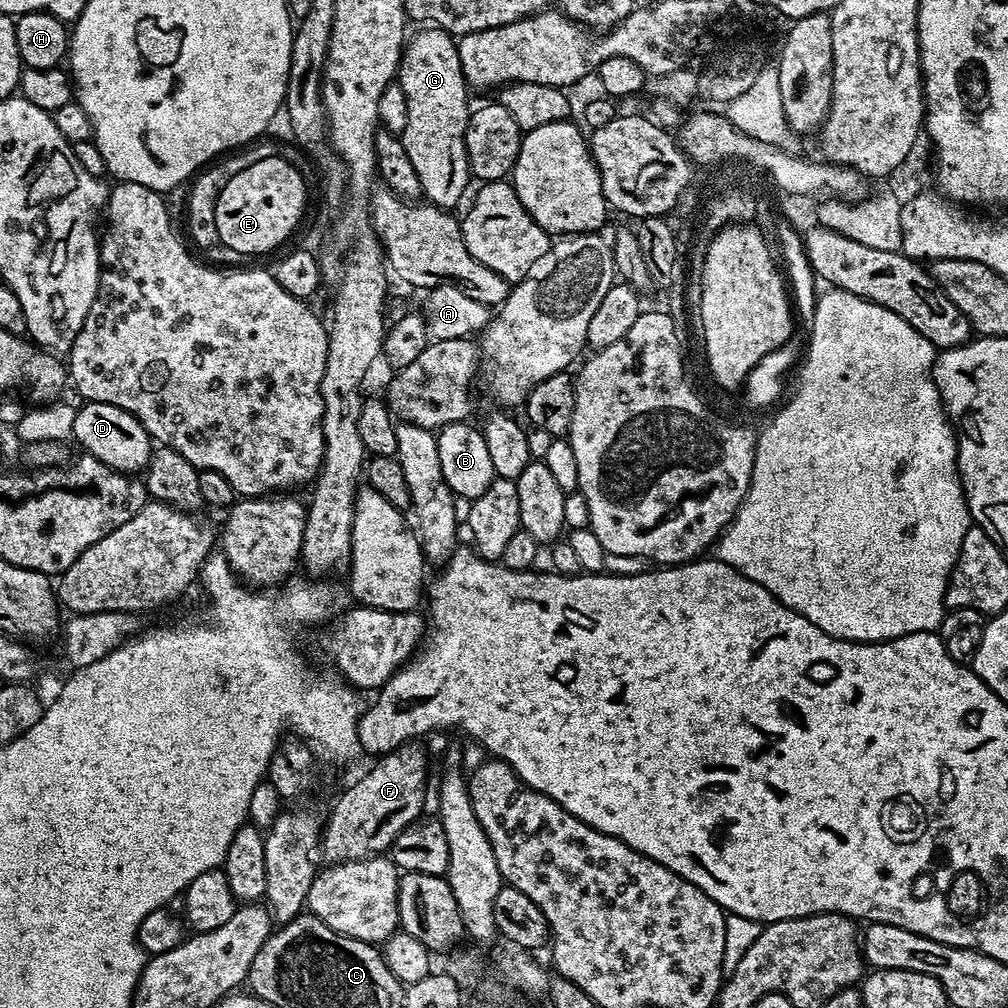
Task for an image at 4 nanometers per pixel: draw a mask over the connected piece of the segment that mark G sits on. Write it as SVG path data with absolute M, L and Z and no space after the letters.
M428 26L416 37L407 41L400 58L398 83L402 86L402 94L406 94L406 130L402 134L404 149L410 158L410 166L414 166L414 174L418 174L418 182L423 199L435 204L443 210L455 209L460 195L468 188L470 173L466 158L466 126L470 115L468 95L470 89L462 74L460 49L457 41L449 33L435 26Z

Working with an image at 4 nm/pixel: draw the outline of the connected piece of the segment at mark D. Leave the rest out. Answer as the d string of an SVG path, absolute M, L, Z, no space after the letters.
M81 403L76 408L74 430L71 435L81 444L87 455L110 466L115 472L140 474L147 469L154 451L154 441L146 429L126 410L109 404Z

